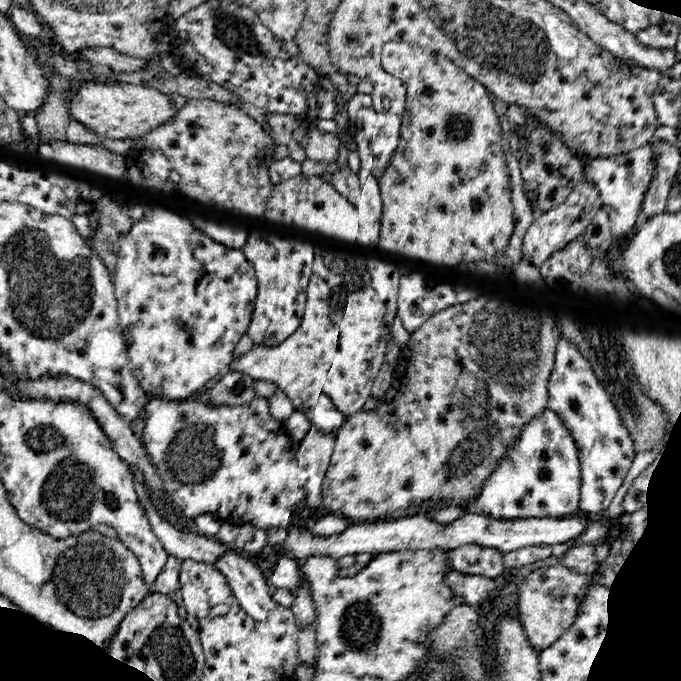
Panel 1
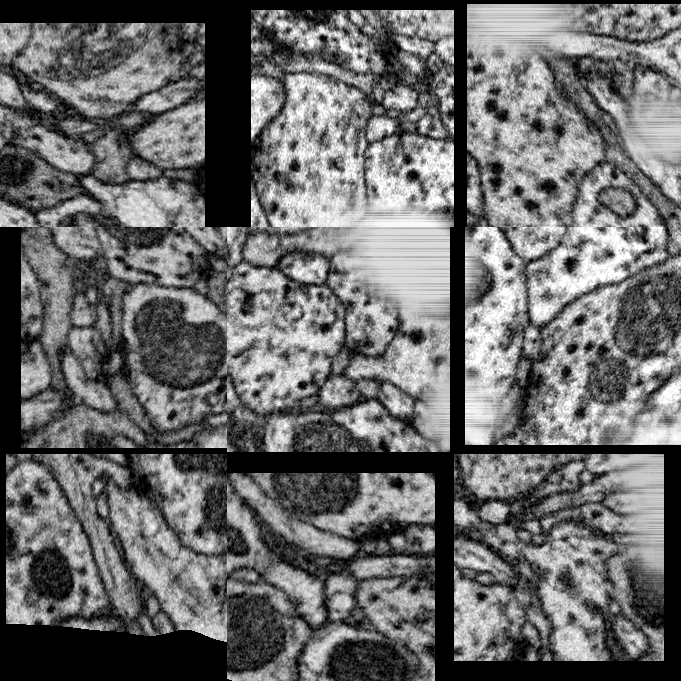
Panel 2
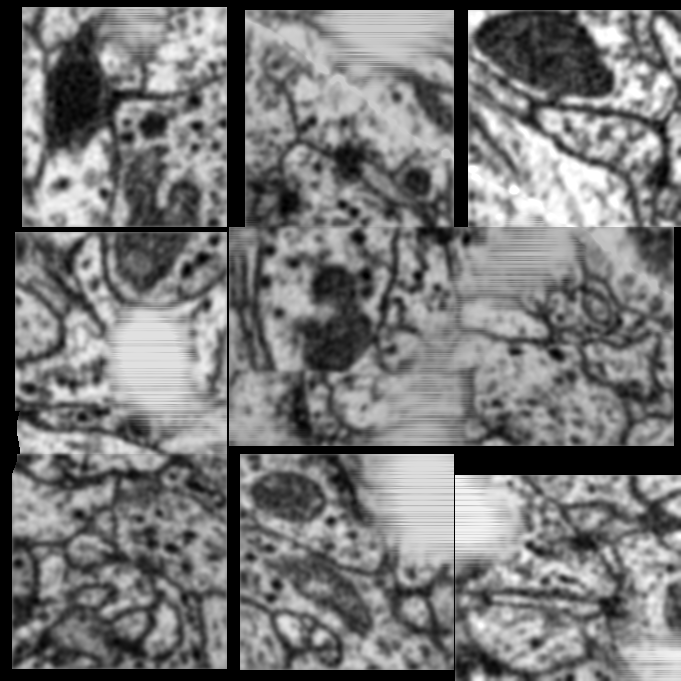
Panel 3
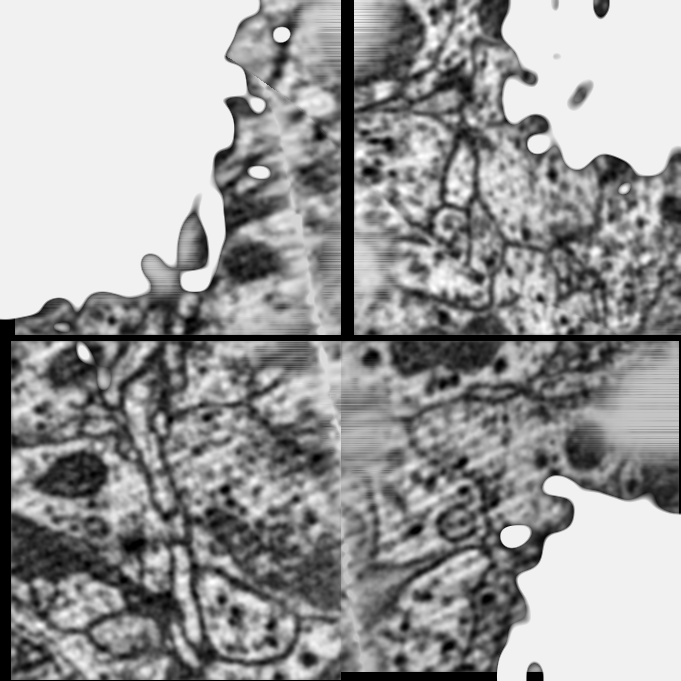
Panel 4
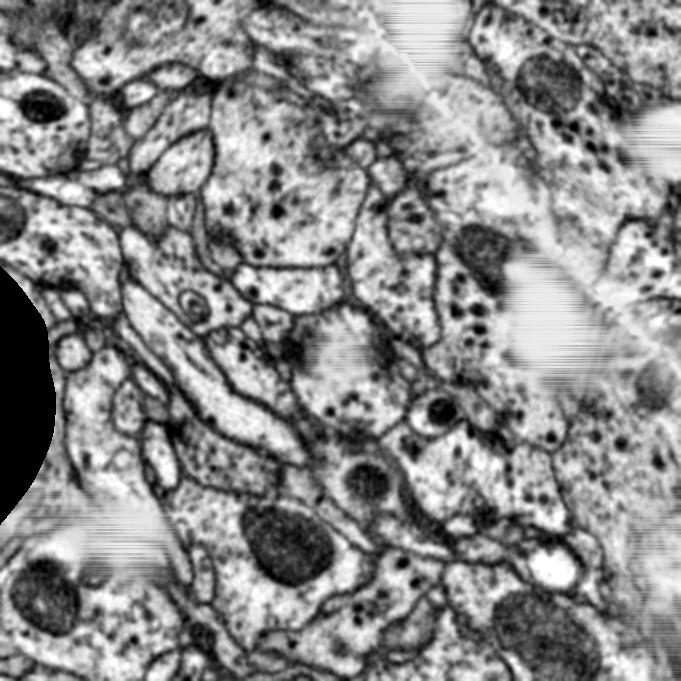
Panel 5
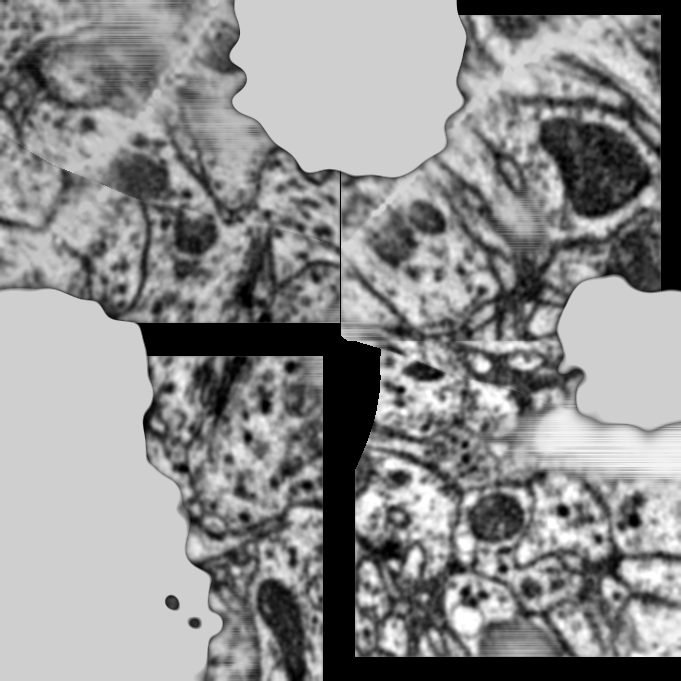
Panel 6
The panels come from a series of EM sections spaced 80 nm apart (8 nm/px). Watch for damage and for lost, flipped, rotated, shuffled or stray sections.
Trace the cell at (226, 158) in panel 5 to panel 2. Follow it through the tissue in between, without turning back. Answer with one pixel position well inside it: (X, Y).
(313, 174)

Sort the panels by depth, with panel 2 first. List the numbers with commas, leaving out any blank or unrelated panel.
2, 1, 4, 6, 3, 5

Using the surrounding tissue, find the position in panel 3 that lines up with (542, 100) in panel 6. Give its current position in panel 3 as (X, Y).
(607, 115)

